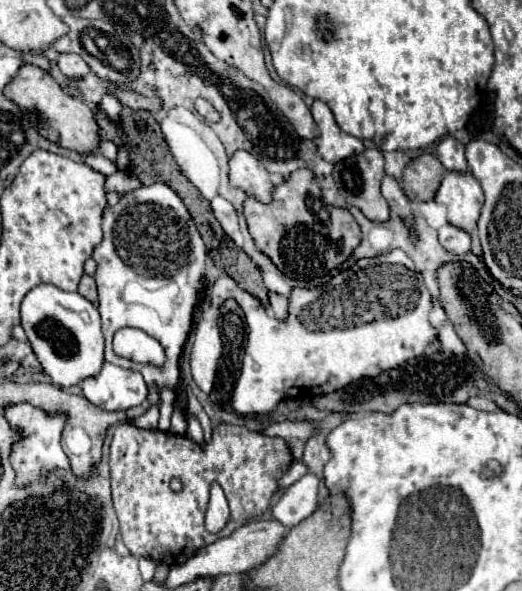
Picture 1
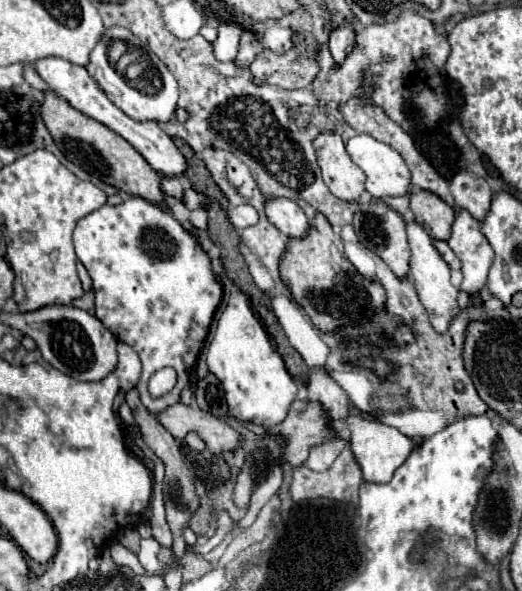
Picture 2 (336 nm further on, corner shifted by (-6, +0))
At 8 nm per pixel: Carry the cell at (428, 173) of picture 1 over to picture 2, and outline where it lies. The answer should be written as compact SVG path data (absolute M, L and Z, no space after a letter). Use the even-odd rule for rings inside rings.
M414 190L410 194L410 208L416 216L416 222L422 224L422 228L428 232L434 240L448 240L450 228L454 222L454 210L426 190Z

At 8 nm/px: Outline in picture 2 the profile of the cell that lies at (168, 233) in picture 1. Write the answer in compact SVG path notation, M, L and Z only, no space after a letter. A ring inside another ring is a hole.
M132 196L118 206L104 204L102 208L84 216L76 224L74 246L78 260L86 266L94 284L98 320L106 324L106 328L114 334L116 340L132 346L142 360L142 376L138 380L138 390L144 406L152 414L158 414L168 406L180 402L180 390L190 380L190 370L196 364L196 356L206 338L214 310L222 300L222 286L218 284L210 266L210 258L200 248L198 240L188 234L168 210L162 210L144 198ZM166 366L176 370L176 386L168 394L152 398L148 392L148 378L156 370Z

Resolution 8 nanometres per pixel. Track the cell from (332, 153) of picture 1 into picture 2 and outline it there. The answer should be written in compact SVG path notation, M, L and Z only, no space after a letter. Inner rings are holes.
M358 134L348 140L346 152L350 154L352 162L356 162L362 172L366 174L366 190L370 192L372 198L384 200L384 198L396 198L396 196L406 196L410 192L410 170L404 162L404 158L388 144L374 140L370 134Z

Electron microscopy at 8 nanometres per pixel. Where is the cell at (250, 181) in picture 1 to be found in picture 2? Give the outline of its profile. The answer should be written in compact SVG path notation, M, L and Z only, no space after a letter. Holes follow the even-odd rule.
M288 198L266 202L266 216L286 238L302 238L310 228L310 220L302 208Z

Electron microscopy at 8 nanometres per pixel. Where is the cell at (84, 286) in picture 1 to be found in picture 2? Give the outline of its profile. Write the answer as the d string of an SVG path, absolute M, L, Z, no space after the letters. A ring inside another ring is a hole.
M86 292L82 298L74 300L74 302L72 302L72 306L82 308L82 310L86 310L86 312L94 314L94 294L92 294L92 292Z

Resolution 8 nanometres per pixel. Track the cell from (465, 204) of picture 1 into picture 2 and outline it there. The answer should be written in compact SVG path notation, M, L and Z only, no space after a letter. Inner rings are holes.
M460 210L452 224L452 236L448 246L462 262L462 292L478 294L486 286L486 276L494 260L494 250L480 232L480 224L466 212Z

